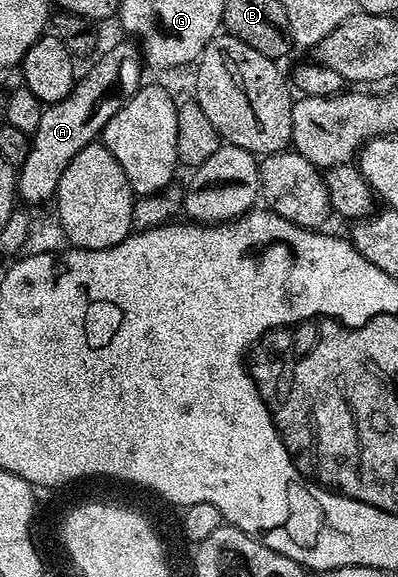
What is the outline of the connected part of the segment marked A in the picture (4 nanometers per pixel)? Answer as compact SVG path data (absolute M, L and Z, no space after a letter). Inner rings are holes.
M132 41L126 42L130 43L118 43L107 55L100 56L87 69L86 76L83 79L81 76L75 82L73 89L68 93L68 97L64 97L64 101L43 106L40 125L36 125L30 140L28 157L20 164L20 170L16 175L16 195L23 204L34 208L40 206L41 203L48 202L49 199L51 202L58 194L60 177L64 177L64 169L68 169L72 157L76 157L76 153L80 153L80 149L84 149L90 143L95 142L108 125L108 121L112 121L114 114L135 95L139 87L143 86L144 60L139 46Z

